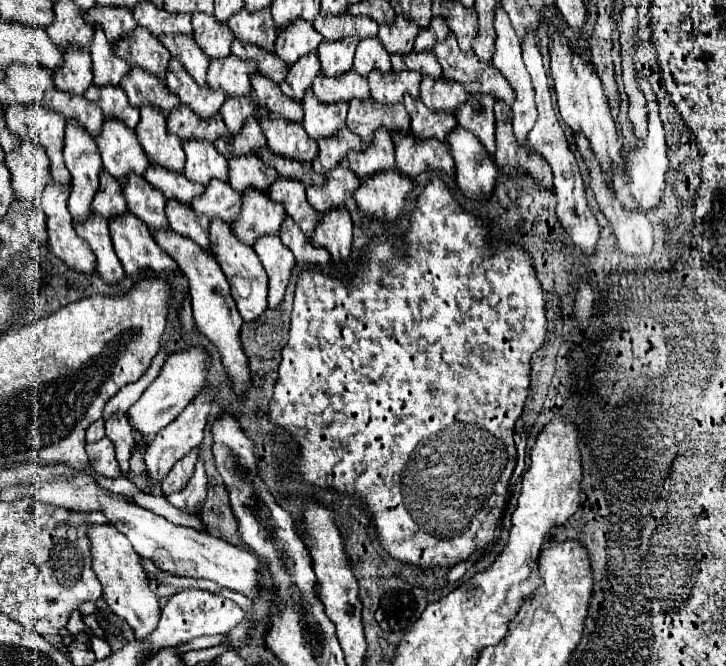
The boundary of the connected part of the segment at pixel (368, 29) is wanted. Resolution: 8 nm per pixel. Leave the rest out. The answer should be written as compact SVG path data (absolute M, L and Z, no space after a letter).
M318 14L314 20L314 28L328 40L344 40L348 36L362 38L376 38L378 24L372 18L366 16L352 16L352 14L340 14L340 16L324 16Z

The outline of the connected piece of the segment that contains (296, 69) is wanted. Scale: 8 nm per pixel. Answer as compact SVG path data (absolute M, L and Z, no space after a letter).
M308 54L308 58L300 58L300 62L296 62L286 80L280 84L280 90L292 98L292 100L304 100L304 94L312 88L312 82L316 78L316 74L320 74L320 62L316 54Z

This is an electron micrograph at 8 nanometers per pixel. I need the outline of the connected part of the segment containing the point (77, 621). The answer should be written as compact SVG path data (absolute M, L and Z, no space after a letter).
M75 610L74 612L72 612L66 627L68 632L71 635L72 642L73 642L73 638L76 637L76 634L78 634L78 632L86 631L88 632L88 634L92 634L92 630L90 630L90 628L86 630L87 626L83 622L82 615L78 610Z

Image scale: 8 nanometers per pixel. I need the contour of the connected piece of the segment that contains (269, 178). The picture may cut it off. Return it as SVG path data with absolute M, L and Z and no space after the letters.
M248 154L248 156L236 156L228 160L230 166L230 186L236 192L244 192L248 188L260 190L260 192L270 192L272 182L276 182L278 174L270 166L264 166L258 156Z

